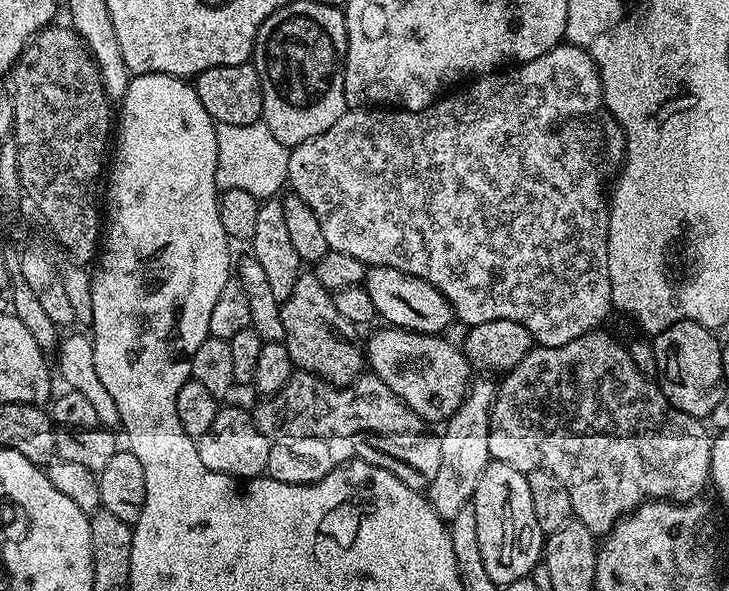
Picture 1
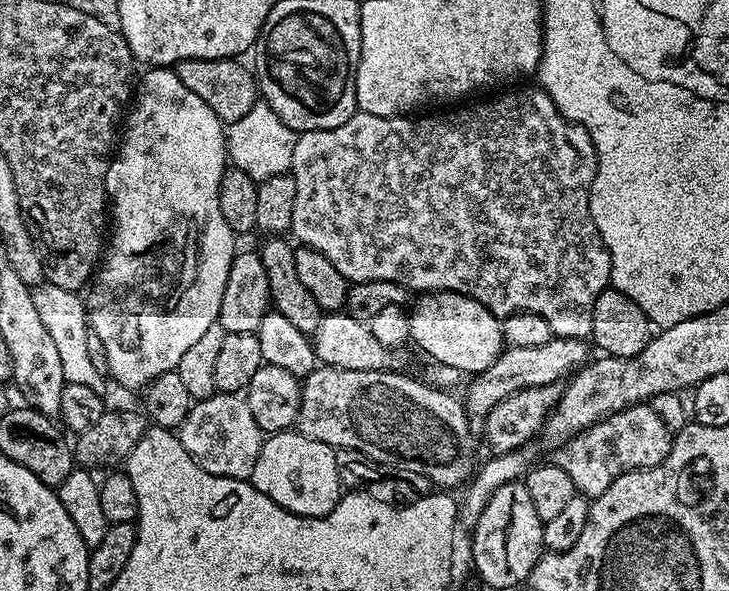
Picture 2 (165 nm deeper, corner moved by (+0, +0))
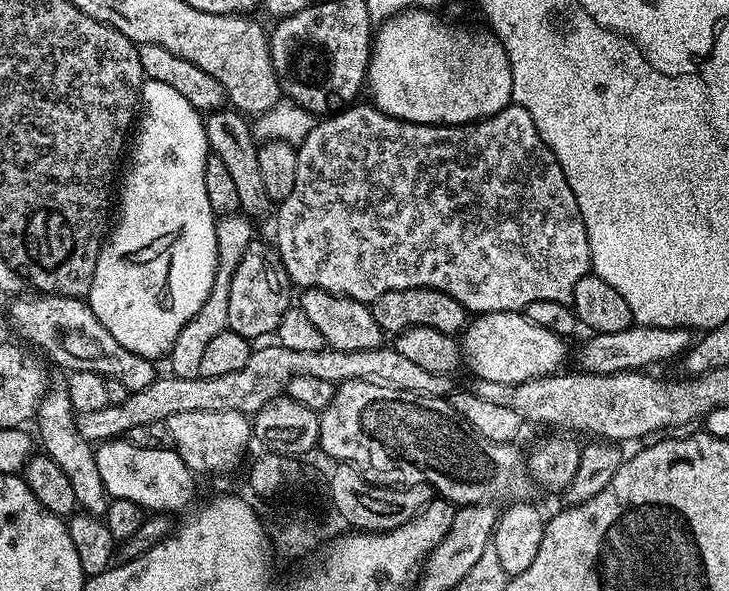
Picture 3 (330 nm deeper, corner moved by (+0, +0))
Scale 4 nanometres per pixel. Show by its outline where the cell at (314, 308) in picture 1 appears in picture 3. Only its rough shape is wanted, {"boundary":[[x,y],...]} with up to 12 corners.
{"boundary":[[225,106],[207,113],[211,155],[222,158],[253,222],[273,215],[254,128]]}

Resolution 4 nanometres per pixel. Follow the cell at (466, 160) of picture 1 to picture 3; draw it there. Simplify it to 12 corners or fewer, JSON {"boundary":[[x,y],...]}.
{"boundary":[[367,103],[296,149],[297,289],[568,304],[578,198],[534,118]]}

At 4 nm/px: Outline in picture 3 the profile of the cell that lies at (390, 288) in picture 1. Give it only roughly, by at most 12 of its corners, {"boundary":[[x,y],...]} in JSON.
{"boundary":[[523,311],[477,315],[459,342],[473,377],[559,373],[565,337]]}

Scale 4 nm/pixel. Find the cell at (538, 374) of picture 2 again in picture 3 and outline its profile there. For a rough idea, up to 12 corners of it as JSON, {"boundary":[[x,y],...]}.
{"boundary":[[642,326],[592,334],[579,371],[595,376],[679,361],[690,328]]}

